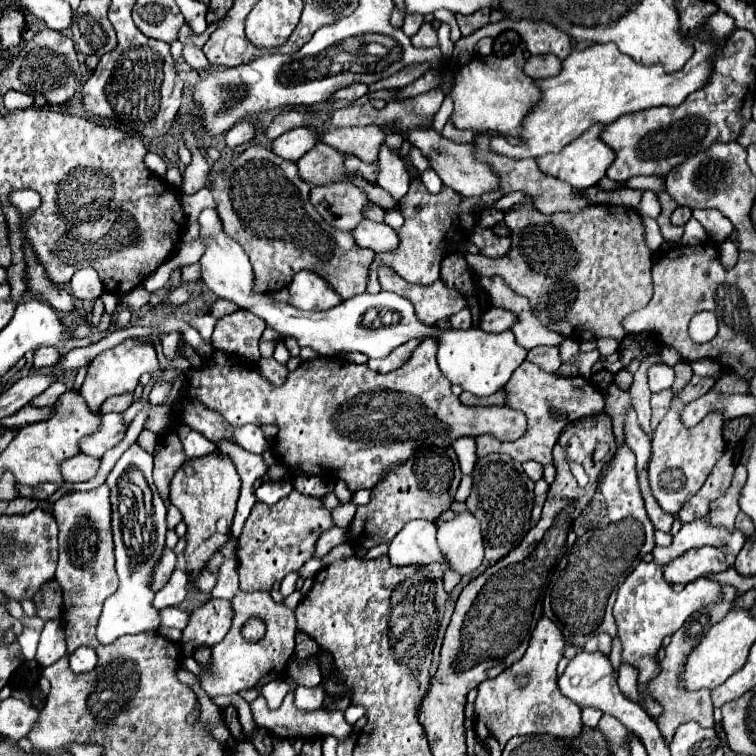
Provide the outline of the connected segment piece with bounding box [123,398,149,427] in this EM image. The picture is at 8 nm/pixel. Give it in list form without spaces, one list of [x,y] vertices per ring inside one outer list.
[[[140,398],[137,402],[133,403],[124,413],[123,413],[123,420],[128,427],[130,423],[133,421],[135,416],[149,403],[148,400],[143,400]]]

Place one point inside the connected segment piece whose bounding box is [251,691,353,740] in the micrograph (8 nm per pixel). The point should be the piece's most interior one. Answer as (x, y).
(287, 721)

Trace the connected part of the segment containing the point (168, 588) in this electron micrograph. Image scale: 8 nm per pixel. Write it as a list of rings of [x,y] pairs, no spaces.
[[[175,569],[175,573],[169,579],[169,583],[161,591],[155,593],[155,599],[153,599],[151,605],[157,611],[167,609],[167,607],[177,607],[185,599],[187,591],[189,591],[189,577],[187,577],[187,573],[183,569]]]

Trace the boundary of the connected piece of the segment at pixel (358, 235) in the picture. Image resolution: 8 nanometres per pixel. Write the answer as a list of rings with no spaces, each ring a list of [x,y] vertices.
[[[363,219],[355,229],[351,229],[351,237],[359,247],[369,247],[375,253],[393,251],[393,247],[399,241],[395,229],[391,229],[385,223],[375,223],[369,219]]]

